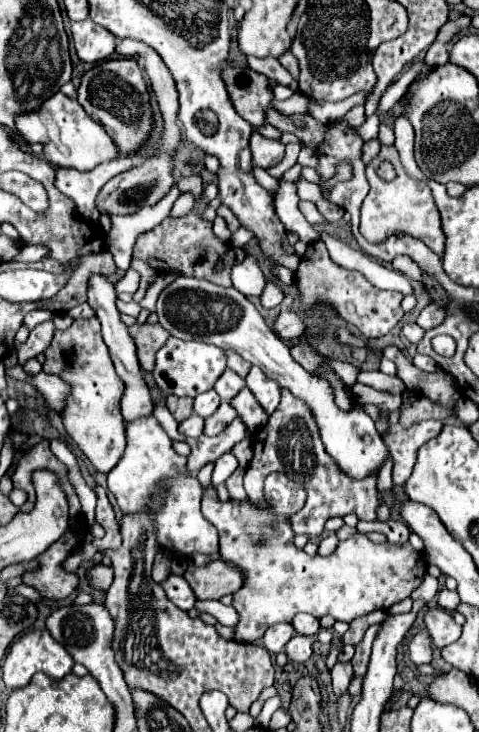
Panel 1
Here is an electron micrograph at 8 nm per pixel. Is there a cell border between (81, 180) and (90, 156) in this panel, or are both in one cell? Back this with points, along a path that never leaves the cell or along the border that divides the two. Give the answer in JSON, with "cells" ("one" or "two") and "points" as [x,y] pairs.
{"cells":"two","points":[[55,168],[74,168],[78,171],[91,171],[96,165],[113,161],[120,155]]}

